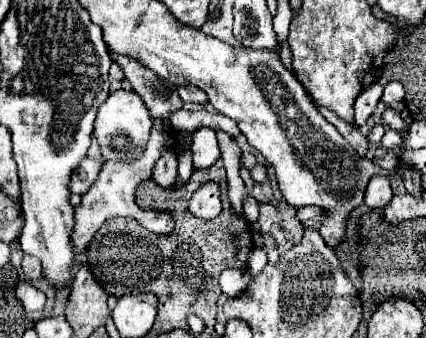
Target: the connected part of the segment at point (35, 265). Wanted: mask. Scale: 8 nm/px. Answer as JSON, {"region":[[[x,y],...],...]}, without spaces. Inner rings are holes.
{"region":[[[24,255],[24,257],[22,257],[22,271],[24,271],[24,275],[26,275],[28,279],[32,279],[32,281],[42,279],[40,261],[38,261],[36,257],[32,257],[32,255]]]}

